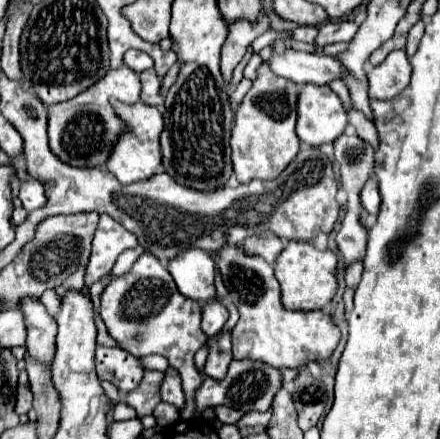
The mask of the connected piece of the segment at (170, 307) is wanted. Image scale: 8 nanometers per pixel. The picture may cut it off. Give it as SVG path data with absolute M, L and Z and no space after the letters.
M144 252L134 262L130 272L114 278L100 294L102 320L110 336L118 340L120 348L140 358L148 354L160 354L168 358L168 364L180 372L186 398L180 412L182 420L194 417L195 393L204 380L204 375L194 364L196 350L208 340L200 328L200 310L202 308L196 300L188 300L178 292L170 272L150 252Z

